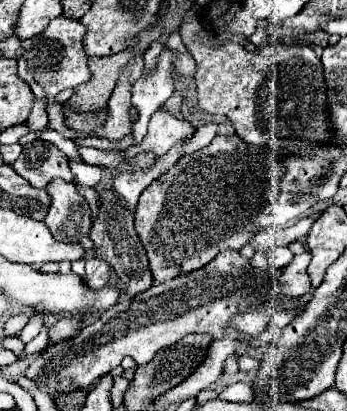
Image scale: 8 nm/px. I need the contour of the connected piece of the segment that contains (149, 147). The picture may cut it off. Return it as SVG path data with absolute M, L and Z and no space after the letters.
M157 111L149 121L149 131L145 139L139 145L131 147L129 151L133 153L149 151L155 155L155 159L161 159L167 155L171 147L175 147L175 143L189 139L193 133L195 127L189 121L181 121L165 111Z

